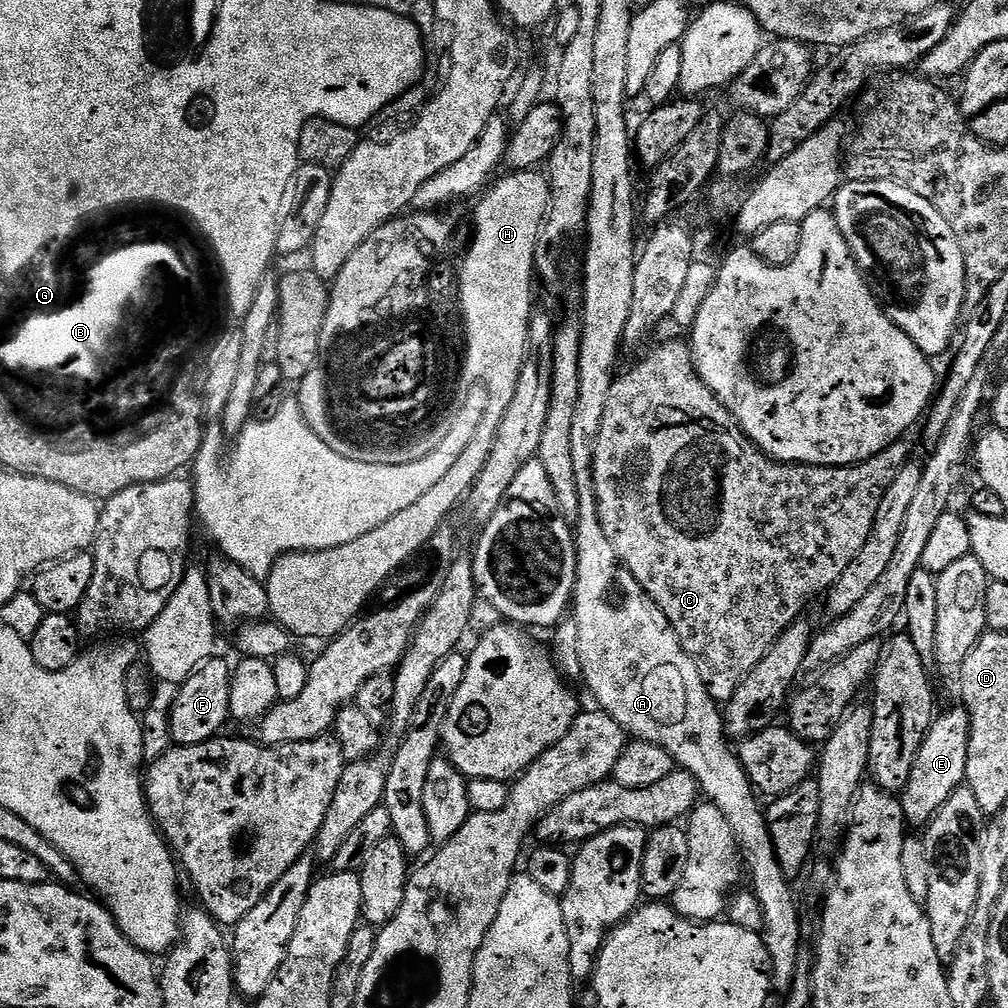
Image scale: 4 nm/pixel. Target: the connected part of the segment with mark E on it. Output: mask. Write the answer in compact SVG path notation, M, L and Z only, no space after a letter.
M956 706L949 712L941 711L933 719L930 730L924 736L922 746L918 750L918 758L914 758L914 770L910 770L910 782L906 782L903 792L899 793L898 799L904 811L905 821L912 824L916 830L923 829L946 806L946 798L954 794L966 781L966 754L970 750L970 718L963 706Z

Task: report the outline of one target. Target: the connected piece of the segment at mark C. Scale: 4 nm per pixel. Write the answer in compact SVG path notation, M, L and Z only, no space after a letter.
M668 340L665 344L660 344L633 372L628 372L621 375L610 386L610 394L606 394L606 411L602 413L602 430L598 430L598 446L594 446L594 466L592 473L594 474L594 486L596 487L596 501L598 502L598 514L602 522L602 530L606 530L606 538L610 538L610 542L614 546L614 550L618 554L620 563L628 569L628 573L639 582L642 590L649 596L650 599L662 610L662 614L666 614L666 618L670 622L670 626L678 634L682 650L686 650L686 654L698 666L698 670L702 673L702 682L706 686L706 690L712 696L712 699L717 702L727 702L730 698L734 698L734 690L738 690L738 686L742 682L742 678L746 678L746 674L750 674L750 670L754 670L754 666L758 666L758 662L762 662L762 658L768 651L771 650L774 641L788 629L791 624L797 623L801 619L800 616L804 612L804 607L811 602L815 596L823 597L829 588L833 588L838 582L838 578L842 578L842 573L846 571L846 566L850 566L850 562L854 562L854 558L858 554L858 550L862 550L862 546L866 546L866 538L870 538L870 534L874 530L874 518L878 514L878 505L882 503L882 498L886 494L886 490L890 490L890 482L894 482L894 478L898 478L898 474L904 465L909 463L908 448L904 442L897 442L886 450L882 450L877 456L871 456L868 460L863 460L861 464L845 464L842 468L824 468L821 464L781 464L765 454L759 446L752 441L747 433L740 429L740 423L730 414L730 410L726 410L724 401L719 400L715 394L706 386L706 382L696 373L696 363L692 360L692 349L687 343L684 344L680 340Z

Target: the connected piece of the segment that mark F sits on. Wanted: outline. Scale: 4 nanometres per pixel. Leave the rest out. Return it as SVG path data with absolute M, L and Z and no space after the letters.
M213 658L207 660L196 669L196 673L185 680L175 689L176 697L172 700L172 713L168 716L168 732L172 735L171 743L179 746L182 744L201 744L207 740L217 739L224 728L224 723L230 720L232 711L232 668L224 660Z

